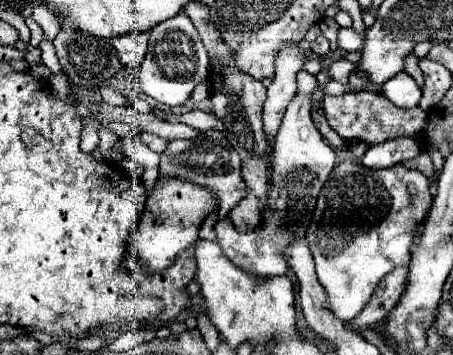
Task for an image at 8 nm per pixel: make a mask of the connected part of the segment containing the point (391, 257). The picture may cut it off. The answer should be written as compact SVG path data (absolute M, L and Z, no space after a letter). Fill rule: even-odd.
M342 161L330 173L326 185L320 191L306 239L310 245L312 257L316 261L318 279L328 291L330 309L340 321L348 323L364 309L366 301L370 301L376 285L386 273L394 271L398 265L408 265L414 233L420 229L422 221L426 219L432 207L432 197L428 193L428 187L430 187L430 181L422 171L404 169L400 165L372 171L372 169L364 169L360 163ZM410 185L414 185L414 193L408 191Z

